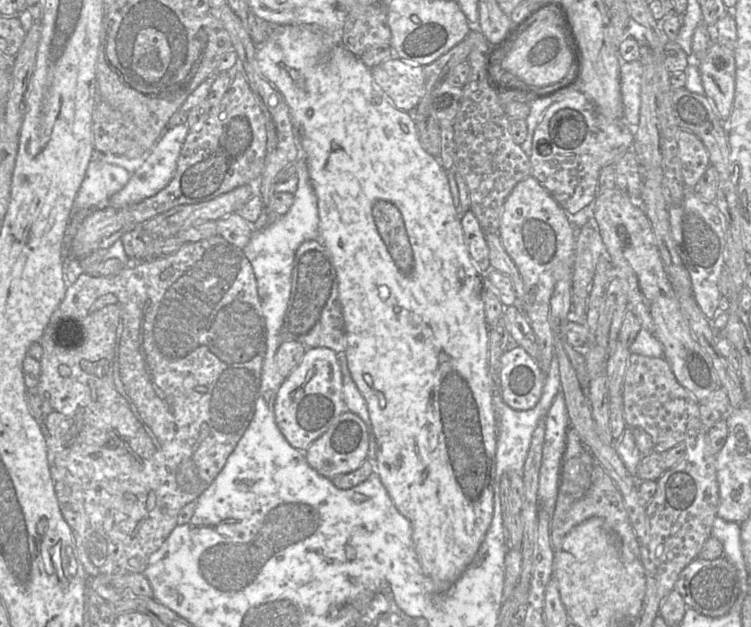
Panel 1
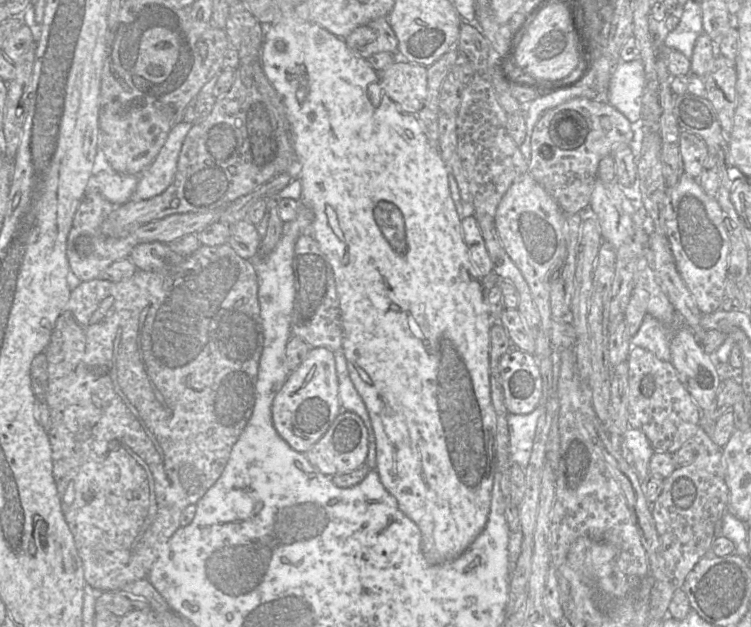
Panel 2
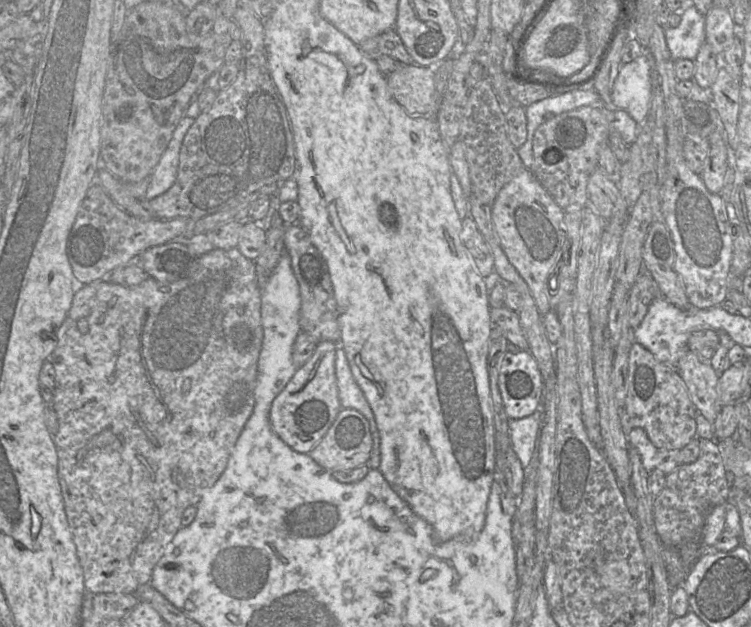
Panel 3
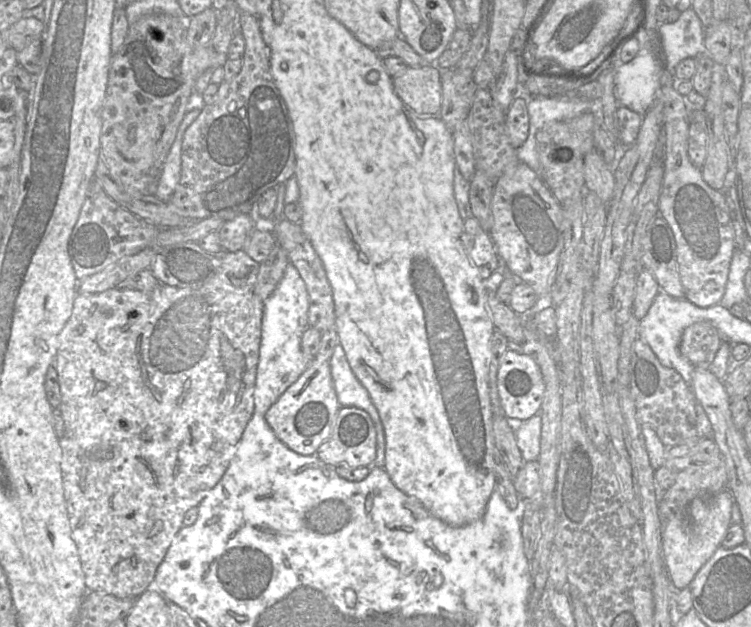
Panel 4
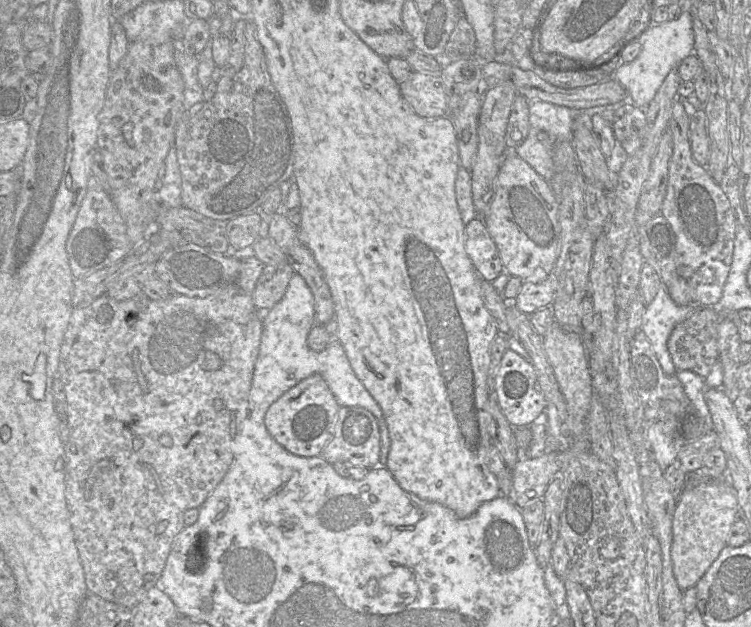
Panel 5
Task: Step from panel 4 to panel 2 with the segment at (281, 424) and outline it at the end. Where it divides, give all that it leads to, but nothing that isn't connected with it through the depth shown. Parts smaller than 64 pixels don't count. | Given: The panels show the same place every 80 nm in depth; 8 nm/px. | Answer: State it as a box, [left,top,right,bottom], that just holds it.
[272,347,342,453]

